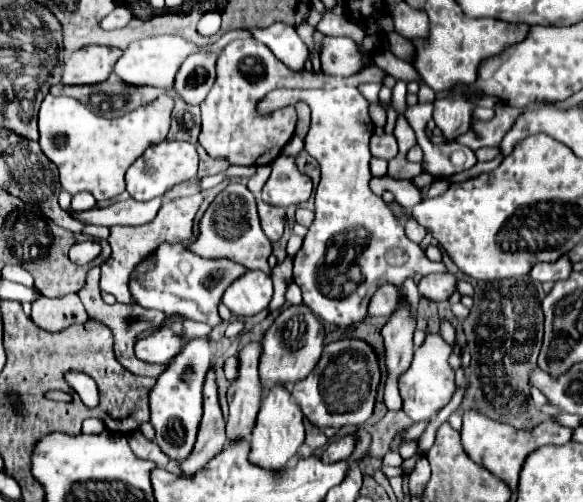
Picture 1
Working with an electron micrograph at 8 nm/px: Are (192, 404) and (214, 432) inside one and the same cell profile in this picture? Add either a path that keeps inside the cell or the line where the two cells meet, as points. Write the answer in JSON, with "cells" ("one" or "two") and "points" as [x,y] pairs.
{"cells":"two","points":[[180,462],[183,462],[189,456],[189,451],[192,451],[193,443],[196,441],[197,427],[203,414],[203,387],[208,372],[212,369]]}

